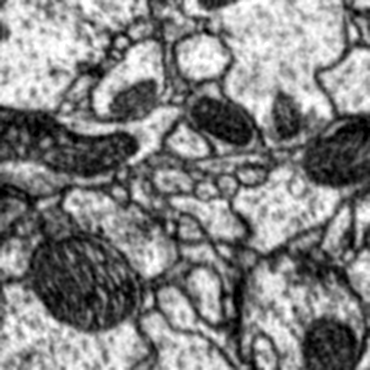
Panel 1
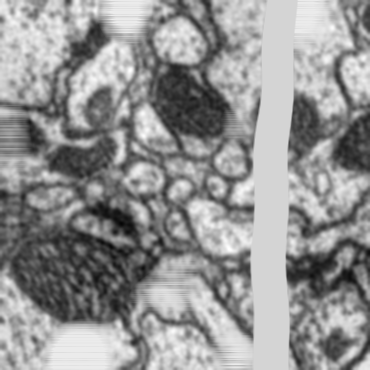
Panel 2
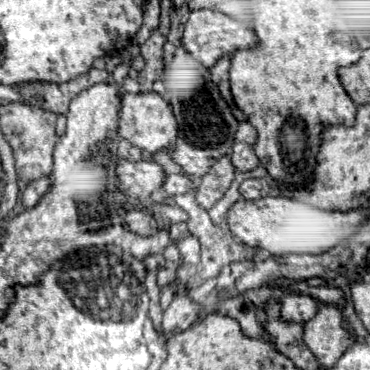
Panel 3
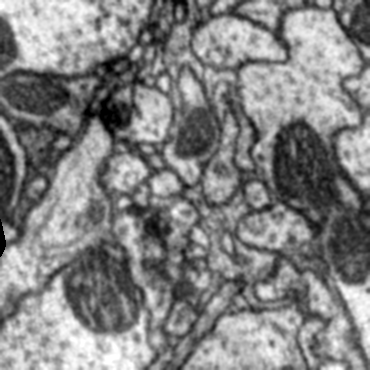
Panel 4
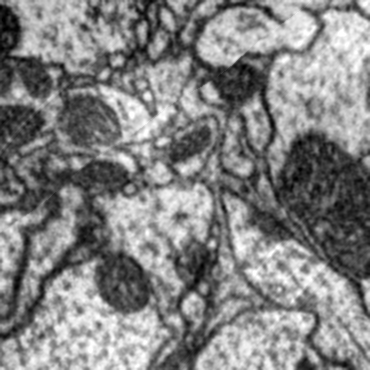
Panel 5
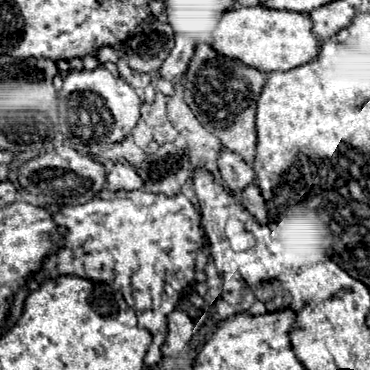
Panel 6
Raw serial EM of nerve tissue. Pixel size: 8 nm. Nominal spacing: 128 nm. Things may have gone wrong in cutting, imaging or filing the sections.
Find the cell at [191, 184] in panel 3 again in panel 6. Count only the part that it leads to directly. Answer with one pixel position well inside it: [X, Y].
[124, 177]

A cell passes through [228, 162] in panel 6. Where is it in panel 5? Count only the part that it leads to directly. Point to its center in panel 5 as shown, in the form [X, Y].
[238, 159]

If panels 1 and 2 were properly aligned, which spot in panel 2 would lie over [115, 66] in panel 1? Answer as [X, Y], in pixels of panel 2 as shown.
[86, 54]

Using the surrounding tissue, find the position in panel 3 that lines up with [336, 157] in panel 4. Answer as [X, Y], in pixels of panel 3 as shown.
[337, 166]

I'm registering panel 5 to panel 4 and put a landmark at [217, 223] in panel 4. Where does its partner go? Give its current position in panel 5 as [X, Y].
[223, 212]

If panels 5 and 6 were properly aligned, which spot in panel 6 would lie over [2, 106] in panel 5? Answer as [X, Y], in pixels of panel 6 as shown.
[10, 114]

